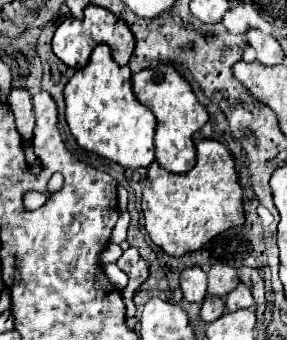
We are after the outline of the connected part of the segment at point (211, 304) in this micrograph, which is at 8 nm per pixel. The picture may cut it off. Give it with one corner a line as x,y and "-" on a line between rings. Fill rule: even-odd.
207,294
203,304
201,304
201,318
203,318
203,322
213,322
213,320
217,320
223,314
225,314
225,300
219,298
219,296

